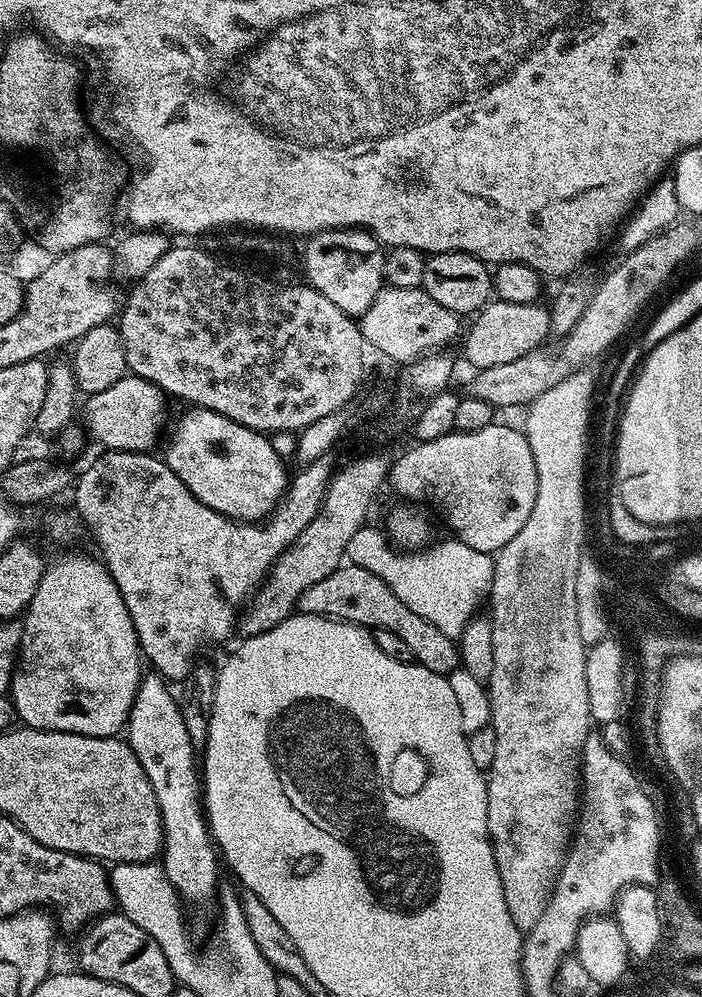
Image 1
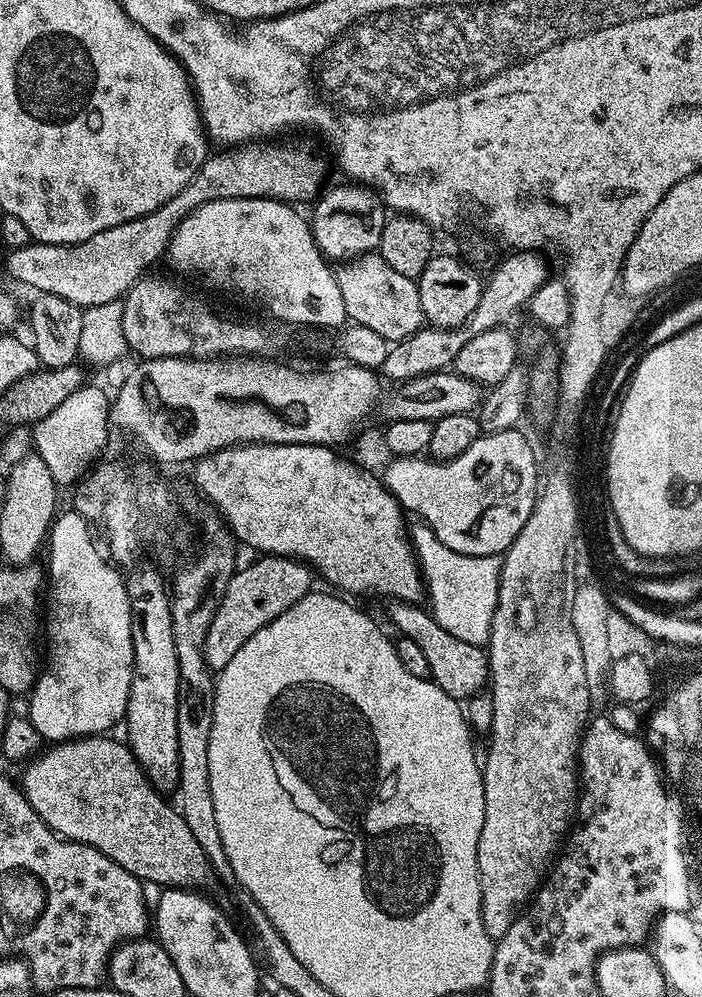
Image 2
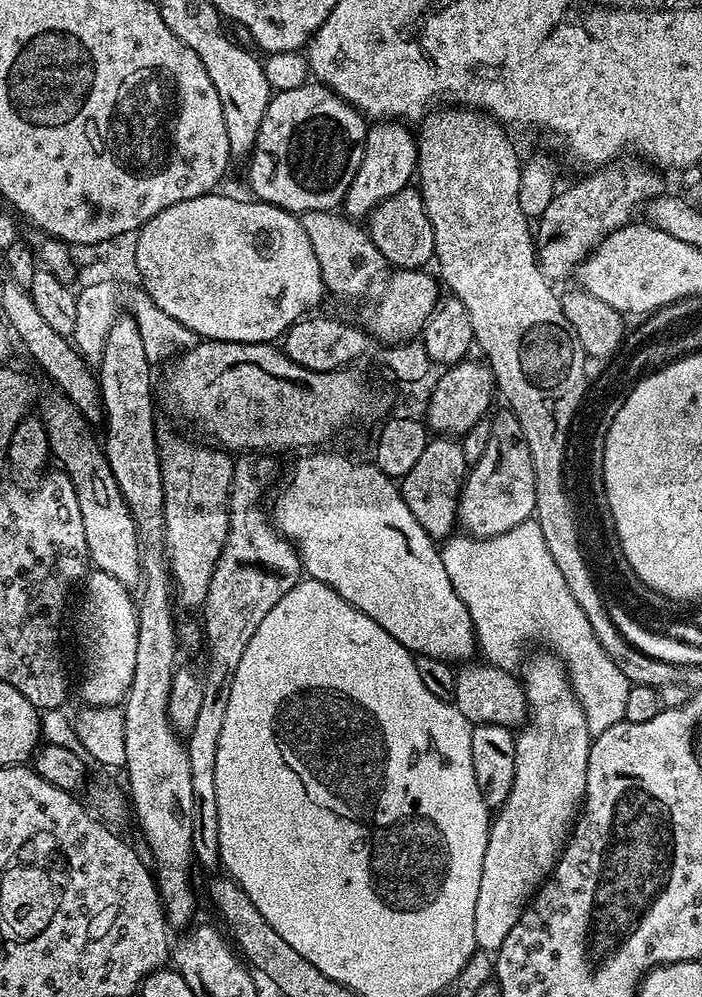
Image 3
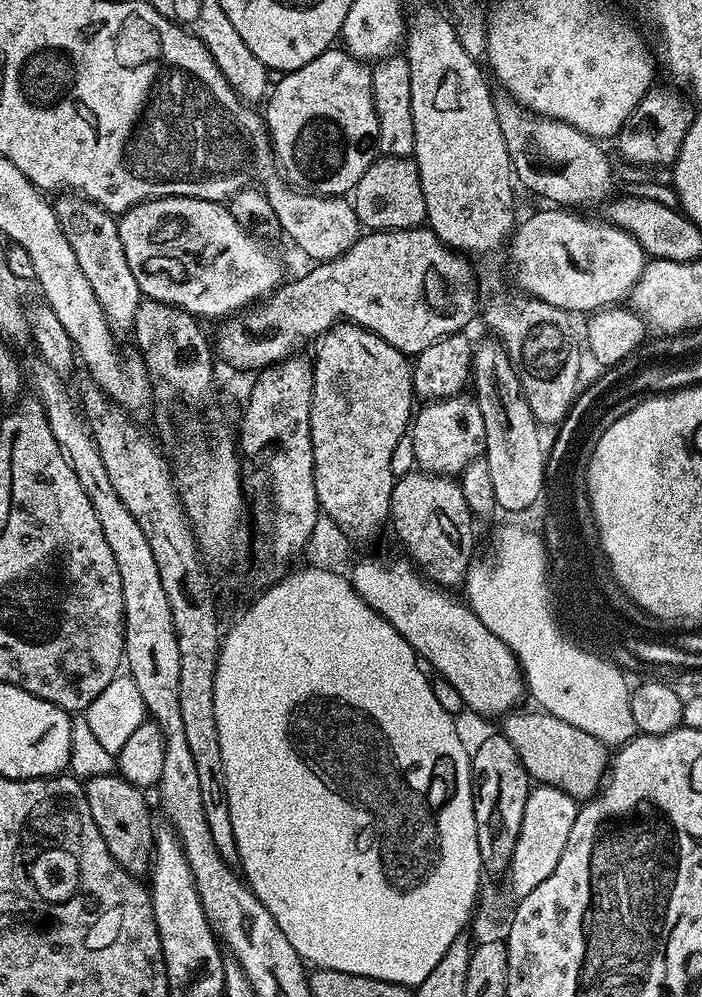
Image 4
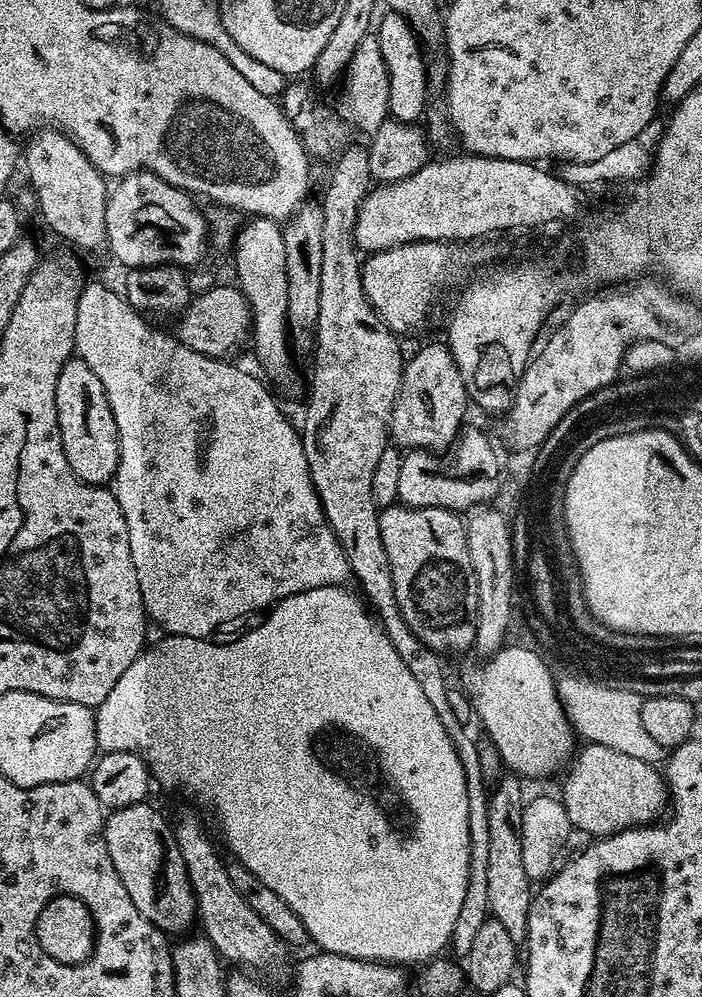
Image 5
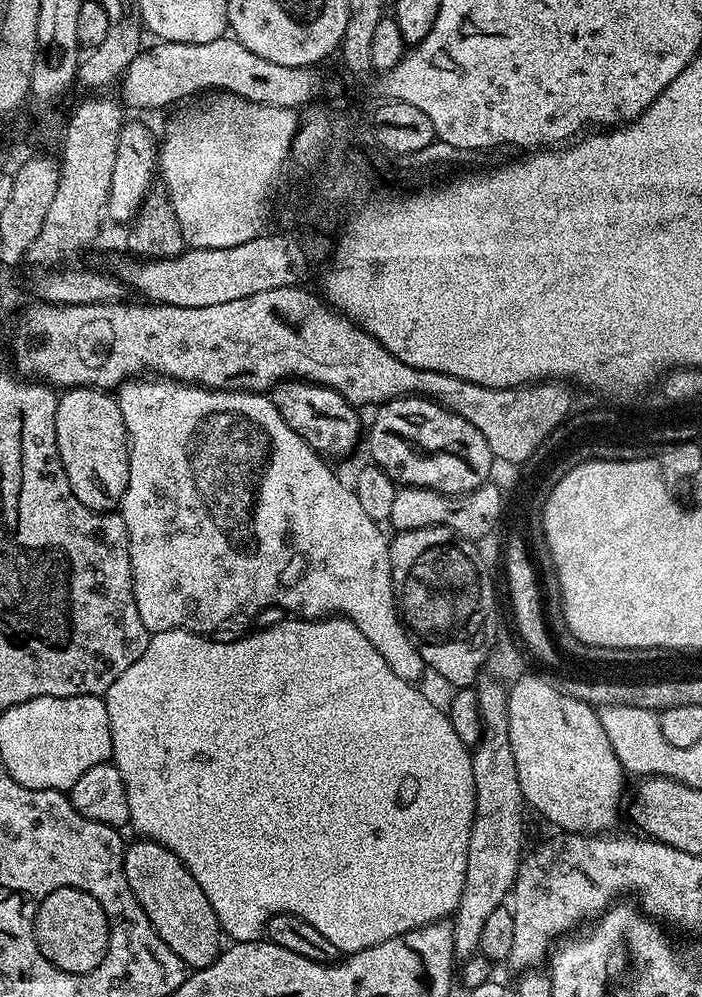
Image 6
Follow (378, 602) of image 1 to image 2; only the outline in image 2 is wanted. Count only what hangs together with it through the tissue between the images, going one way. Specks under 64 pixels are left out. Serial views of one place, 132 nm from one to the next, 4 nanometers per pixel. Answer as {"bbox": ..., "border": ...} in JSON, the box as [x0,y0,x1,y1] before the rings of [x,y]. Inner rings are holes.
{"bbox":[387,602,489,702],"border":[[[392,602],[387,606],[389,622],[397,628],[400,636],[410,638],[420,647],[422,655],[430,665],[432,683],[437,684],[446,694],[450,694],[450,698],[464,702],[469,696],[475,696],[477,692],[485,691],[489,687],[488,654],[483,647],[454,638],[450,631],[438,624],[429,609],[419,603]]]}

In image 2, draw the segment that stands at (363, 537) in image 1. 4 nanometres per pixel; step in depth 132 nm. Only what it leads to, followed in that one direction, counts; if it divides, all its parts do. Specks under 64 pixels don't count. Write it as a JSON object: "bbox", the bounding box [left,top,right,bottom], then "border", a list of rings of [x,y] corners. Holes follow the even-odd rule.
{"bbox":[410,522,503,647],"border":[[[423,522],[411,525],[410,539],[412,547],[416,549],[432,616],[454,638],[480,647],[487,645],[494,610],[497,608],[497,586],[503,564],[501,557],[458,554],[457,551],[450,550],[450,546],[442,546],[431,526]]]}

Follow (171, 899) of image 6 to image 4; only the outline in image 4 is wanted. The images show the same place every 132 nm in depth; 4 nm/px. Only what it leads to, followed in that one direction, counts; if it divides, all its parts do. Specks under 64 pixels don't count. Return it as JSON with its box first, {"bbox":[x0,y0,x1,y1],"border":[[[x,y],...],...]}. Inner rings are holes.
{"bbox":[84,772,154,873],"border":[[[112,772],[87,779],[84,793],[91,817],[98,826],[111,856],[128,872],[147,873],[151,863],[154,820],[150,818],[144,800],[145,793]]]}

